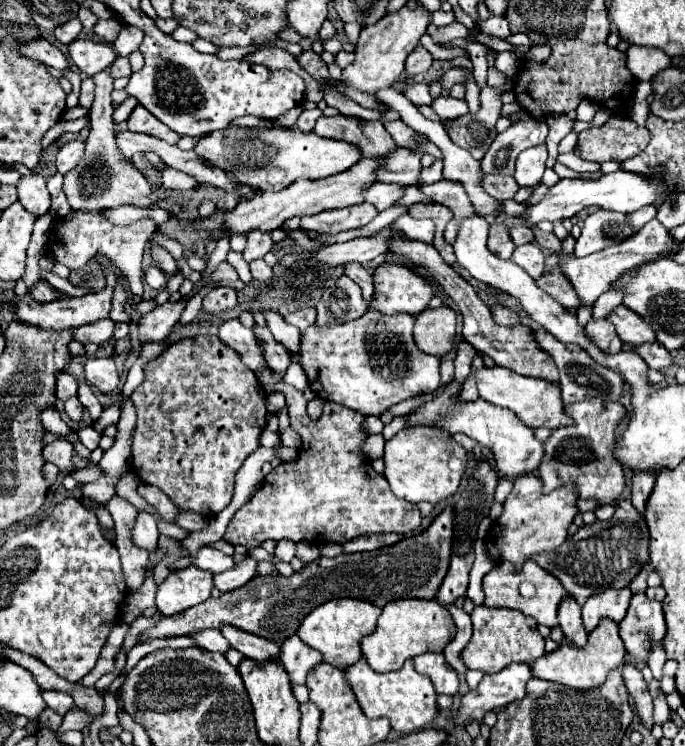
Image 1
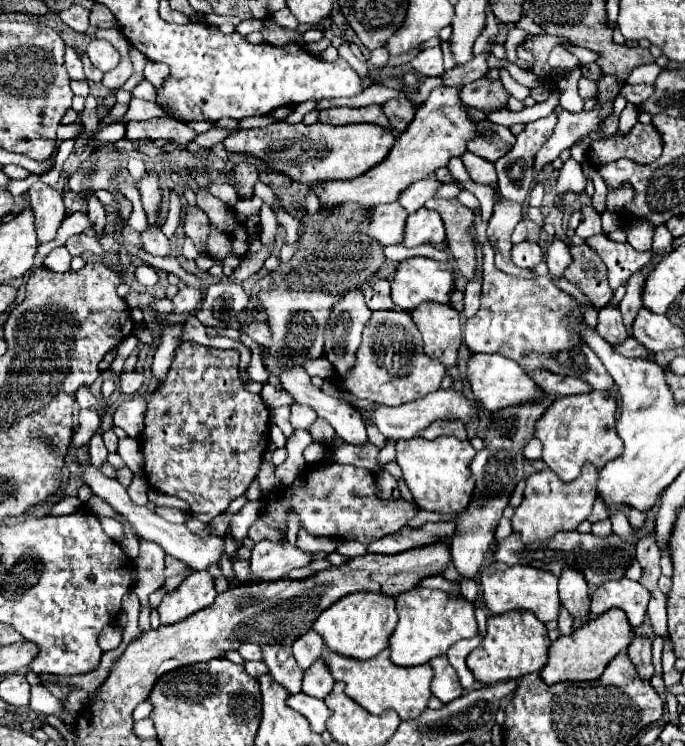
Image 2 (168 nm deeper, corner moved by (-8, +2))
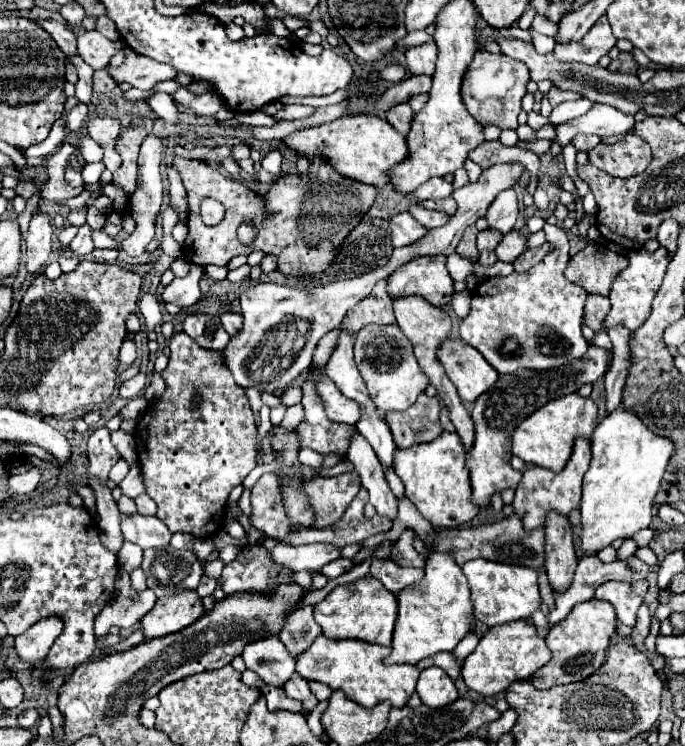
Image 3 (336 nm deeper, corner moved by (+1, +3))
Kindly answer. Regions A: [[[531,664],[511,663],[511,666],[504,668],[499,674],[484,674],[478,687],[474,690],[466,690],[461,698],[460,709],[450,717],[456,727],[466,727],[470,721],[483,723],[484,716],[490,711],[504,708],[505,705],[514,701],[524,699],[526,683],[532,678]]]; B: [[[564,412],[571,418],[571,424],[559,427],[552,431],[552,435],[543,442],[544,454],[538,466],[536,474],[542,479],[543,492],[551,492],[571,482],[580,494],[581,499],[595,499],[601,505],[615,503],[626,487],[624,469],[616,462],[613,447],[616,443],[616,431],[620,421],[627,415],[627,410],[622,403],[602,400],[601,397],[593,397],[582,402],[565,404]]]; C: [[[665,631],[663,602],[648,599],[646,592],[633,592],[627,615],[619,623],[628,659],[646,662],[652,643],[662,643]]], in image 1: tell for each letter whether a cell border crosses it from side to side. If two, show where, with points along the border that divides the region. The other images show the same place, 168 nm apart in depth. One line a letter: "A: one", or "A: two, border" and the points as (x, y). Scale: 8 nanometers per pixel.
A: one
B: one
C: one

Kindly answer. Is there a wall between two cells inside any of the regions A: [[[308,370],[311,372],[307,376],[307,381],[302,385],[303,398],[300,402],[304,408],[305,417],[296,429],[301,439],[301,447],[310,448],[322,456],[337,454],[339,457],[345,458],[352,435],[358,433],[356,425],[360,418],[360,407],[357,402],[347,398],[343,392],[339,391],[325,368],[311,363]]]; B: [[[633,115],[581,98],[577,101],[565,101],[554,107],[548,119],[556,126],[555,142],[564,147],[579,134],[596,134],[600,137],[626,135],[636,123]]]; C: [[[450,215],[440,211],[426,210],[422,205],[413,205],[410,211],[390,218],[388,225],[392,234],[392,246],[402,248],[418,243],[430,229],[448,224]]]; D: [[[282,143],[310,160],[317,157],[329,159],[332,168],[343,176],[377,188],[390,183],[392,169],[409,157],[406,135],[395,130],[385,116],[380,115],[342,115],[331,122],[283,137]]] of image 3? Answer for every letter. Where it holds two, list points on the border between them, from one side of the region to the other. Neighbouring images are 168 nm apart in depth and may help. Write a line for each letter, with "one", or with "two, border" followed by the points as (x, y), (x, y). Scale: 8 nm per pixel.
A: two, border (307, 381), (314, 386), (323, 412), (331, 421), (355, 425)
B: two, border (594, 103), (586, 112), (555, 125)
C: two, border (410, 211), (418, 221), (429, 229)
D: one

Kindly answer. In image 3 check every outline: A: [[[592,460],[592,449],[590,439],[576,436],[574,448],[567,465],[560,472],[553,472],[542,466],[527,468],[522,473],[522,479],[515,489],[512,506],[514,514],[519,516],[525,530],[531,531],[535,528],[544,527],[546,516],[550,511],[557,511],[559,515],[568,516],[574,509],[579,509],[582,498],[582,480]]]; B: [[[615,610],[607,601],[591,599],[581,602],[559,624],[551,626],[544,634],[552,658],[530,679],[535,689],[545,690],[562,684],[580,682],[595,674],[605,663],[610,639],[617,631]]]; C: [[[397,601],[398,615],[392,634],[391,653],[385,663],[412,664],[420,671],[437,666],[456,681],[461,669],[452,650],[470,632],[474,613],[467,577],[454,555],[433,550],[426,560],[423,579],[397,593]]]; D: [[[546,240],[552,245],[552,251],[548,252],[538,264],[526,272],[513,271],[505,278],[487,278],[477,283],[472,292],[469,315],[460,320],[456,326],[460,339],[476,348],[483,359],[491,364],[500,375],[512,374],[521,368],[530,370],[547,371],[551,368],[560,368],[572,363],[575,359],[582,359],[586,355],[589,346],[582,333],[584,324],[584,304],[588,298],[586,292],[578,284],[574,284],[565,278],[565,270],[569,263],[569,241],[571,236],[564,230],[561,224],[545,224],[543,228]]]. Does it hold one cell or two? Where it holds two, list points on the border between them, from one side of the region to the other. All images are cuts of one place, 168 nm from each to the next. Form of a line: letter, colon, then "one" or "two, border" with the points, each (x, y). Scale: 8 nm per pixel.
A: one
B: one
C: two, border (451, 652), (438, 651), (415, 664)
D: one

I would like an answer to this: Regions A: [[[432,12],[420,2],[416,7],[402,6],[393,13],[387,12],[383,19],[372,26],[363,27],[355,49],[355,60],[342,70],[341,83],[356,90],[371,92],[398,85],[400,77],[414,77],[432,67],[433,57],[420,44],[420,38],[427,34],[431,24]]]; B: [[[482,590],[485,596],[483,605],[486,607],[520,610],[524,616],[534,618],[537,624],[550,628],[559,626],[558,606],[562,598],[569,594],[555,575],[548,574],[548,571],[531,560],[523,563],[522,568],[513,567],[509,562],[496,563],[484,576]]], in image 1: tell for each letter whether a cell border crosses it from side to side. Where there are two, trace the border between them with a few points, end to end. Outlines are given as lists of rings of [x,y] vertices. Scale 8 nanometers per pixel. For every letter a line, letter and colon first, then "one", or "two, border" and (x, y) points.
A: two, border (419, 43), (405, 58), (405, 74)
B: one

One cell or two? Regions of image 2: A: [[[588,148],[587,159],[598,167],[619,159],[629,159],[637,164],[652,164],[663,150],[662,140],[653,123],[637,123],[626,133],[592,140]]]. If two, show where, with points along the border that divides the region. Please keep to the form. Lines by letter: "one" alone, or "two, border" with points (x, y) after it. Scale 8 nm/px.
A: one

